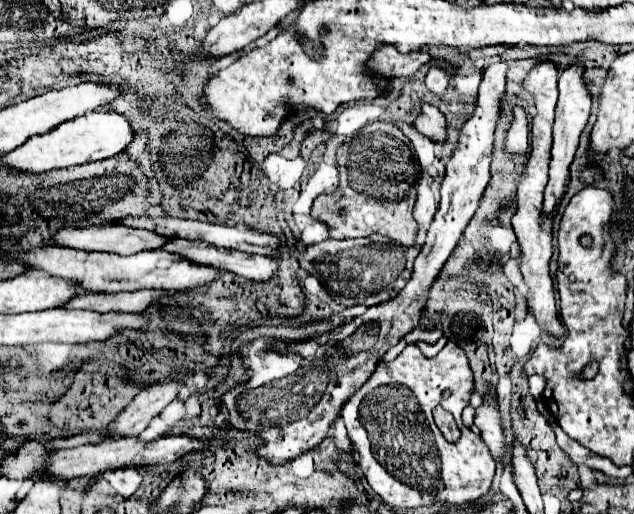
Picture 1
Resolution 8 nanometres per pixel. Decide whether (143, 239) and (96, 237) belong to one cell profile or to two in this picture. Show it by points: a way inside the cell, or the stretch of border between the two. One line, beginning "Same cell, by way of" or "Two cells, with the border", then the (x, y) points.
Same cell, by way of (120, 239)

